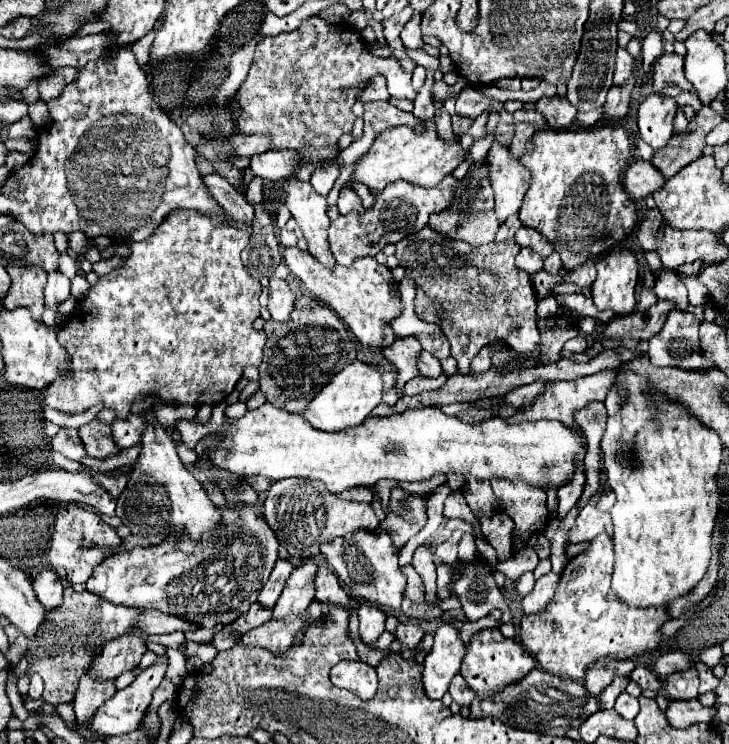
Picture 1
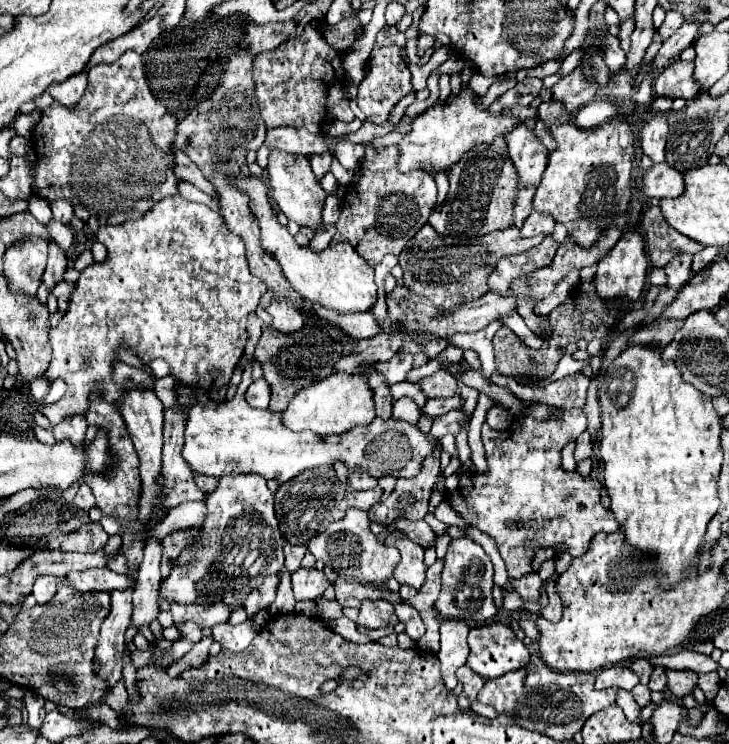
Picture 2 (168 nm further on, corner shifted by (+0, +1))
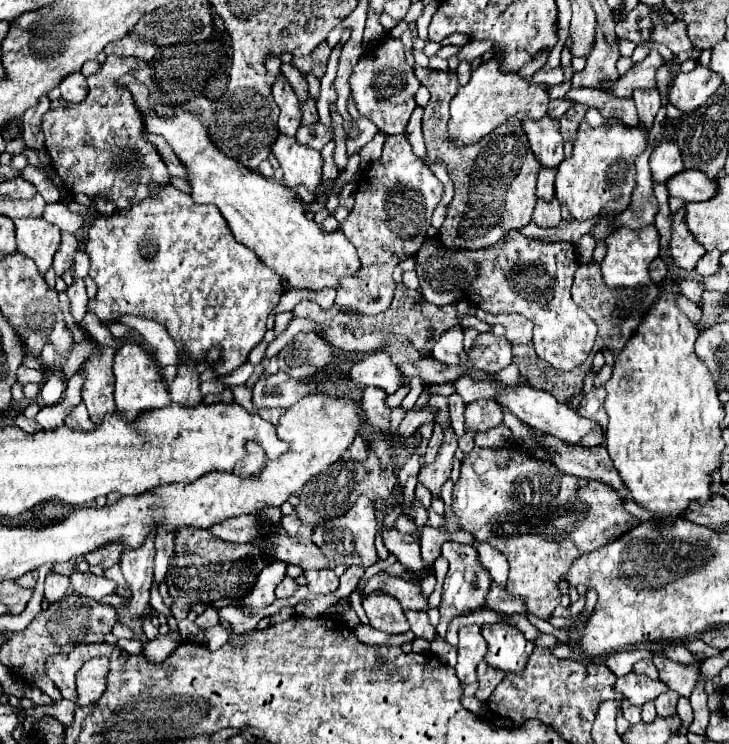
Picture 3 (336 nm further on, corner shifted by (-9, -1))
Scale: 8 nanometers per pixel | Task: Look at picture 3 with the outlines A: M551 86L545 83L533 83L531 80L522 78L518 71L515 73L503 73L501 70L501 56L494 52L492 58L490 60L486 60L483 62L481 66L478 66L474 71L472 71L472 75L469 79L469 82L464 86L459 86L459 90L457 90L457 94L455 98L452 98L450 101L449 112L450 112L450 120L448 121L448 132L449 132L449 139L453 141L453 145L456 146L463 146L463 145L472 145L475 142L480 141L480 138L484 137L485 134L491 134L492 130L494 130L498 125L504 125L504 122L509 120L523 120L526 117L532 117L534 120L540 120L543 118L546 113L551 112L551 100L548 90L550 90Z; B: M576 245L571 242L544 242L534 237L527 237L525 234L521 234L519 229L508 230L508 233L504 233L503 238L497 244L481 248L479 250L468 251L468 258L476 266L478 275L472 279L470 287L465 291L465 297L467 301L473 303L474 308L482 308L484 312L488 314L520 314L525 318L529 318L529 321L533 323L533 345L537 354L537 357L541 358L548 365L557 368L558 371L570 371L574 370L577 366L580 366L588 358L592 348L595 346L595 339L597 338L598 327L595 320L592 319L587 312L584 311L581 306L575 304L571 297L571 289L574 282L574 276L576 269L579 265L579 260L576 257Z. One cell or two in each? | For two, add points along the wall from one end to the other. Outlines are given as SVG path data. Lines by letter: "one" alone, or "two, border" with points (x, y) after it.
A: one
B: one

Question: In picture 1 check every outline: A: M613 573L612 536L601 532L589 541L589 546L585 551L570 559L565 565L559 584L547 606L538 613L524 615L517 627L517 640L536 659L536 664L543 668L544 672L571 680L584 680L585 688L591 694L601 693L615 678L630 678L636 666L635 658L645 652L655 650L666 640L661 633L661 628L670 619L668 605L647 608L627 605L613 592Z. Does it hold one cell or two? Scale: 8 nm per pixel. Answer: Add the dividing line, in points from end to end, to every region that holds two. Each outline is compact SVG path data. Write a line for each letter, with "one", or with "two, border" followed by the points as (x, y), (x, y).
A: two, border (634, 659), (598, 659), (585, 672), (584, 679)

